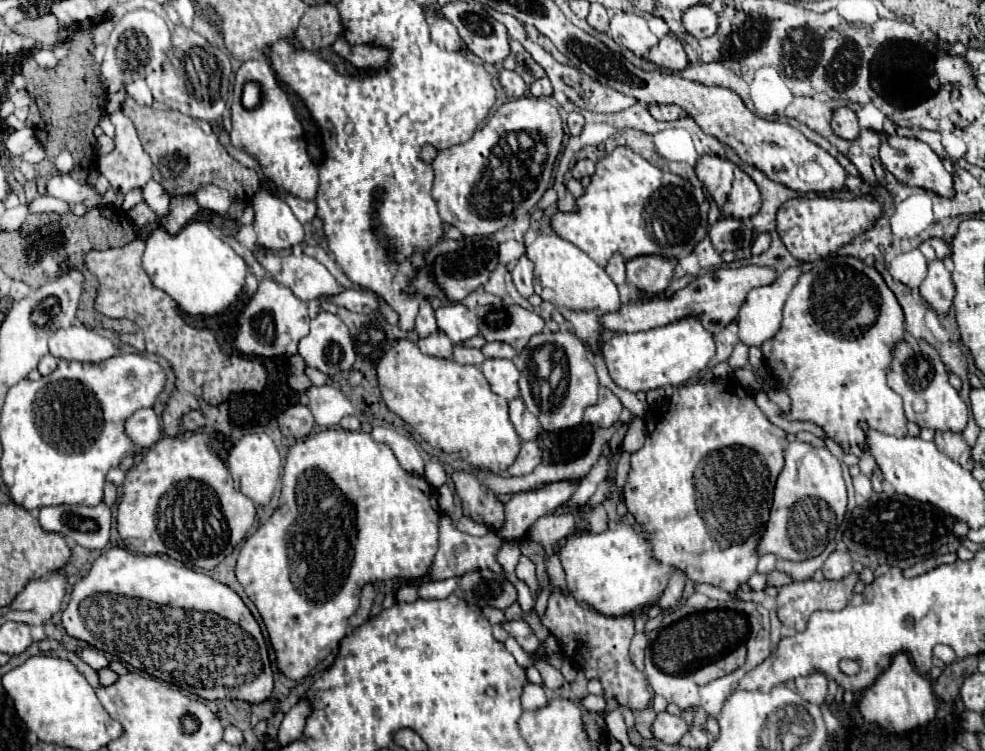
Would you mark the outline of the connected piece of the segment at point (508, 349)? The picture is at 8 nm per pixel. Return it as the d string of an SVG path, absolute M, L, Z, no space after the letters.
M486 342L482 346L482 352L486 358L514 358L516 356L516 350L504 342Z

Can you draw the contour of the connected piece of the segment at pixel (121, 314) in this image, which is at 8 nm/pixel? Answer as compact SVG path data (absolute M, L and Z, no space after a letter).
M134 240L122 248L114 248L114 250L92 250L86 254L84 258L84 264L86 268L96 276L98 280L98 294L96 294L96 302L94 302L94 308L108 316L108 318L128 318L128 320L134 320L138 324L138 332L136 334L122 334L122 340L132 344L136 350L144 350L148 354L158 354L158 356L164 356L178 380L176 380L176 392L174 396L168 400L166 408L164 408L164 430L168 436L178 436L184 432L184 428L180 426L180 418L184 416L184 412L190 412L190 410L196 410L196 402L198 398L206 400L208 404L212 406L218 406L222 404L232 392L262 392L266 388L266 370L264 366L256 360L256 358L248 358L248 356L228 356L222 352L220 348L220 340L224 338L224 332L212 332L212 330L206 330L206 328L192 328L188 326L182 316L180 316L180 310L178 310L178 304L162 290L158 290L150 276L144 272L142 268L142 254L144 254L144 248L146 248L146 240Z

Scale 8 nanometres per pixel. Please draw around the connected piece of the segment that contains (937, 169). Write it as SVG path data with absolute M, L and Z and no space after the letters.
M888 136L882 142L880 148L880 160L886 168L886 152L906 152L906 162L914 164L914 176L908 178L908 186L918 186L924 190L930 190L938 196L952 198L954 196L954 184L952 174L946 172L940 158L928 148L928 144L916 140L916 138L900 138L900 136Z

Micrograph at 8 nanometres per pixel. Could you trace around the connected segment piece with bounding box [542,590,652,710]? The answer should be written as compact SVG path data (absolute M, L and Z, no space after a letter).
M554 590L548 600L542 624L558 638L558 642L562 644L562 652L576 664L576 668L584 670L588 678L596 678L602 674L600 678L606 690L606 698L614 696L618 704L632 710L644 710L650 704L652 694L648 690L648 684L628 656L628 646L634 636L632 616L604 616L600 612L594 612L594 608L576 602L572 596L564 596L560 590Z

